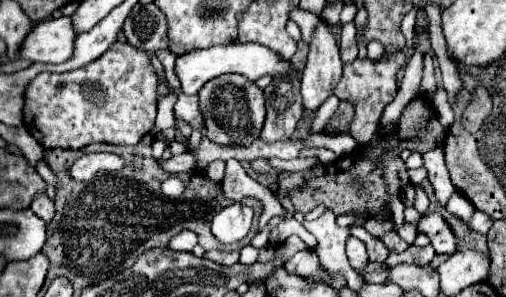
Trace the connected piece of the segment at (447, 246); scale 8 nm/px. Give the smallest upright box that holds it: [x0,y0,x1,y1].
[418,214,456,254]

